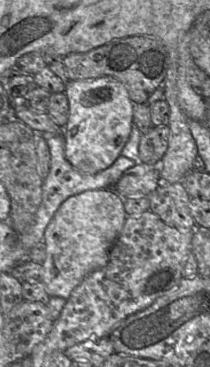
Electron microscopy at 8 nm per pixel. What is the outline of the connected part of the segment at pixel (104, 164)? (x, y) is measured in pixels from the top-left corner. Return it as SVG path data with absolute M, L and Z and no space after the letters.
M114 77L68 81L65 92L69 117L62 129L67 161L84 174L97 174L110 167L121 155L133 125L134 103L122 82Z

